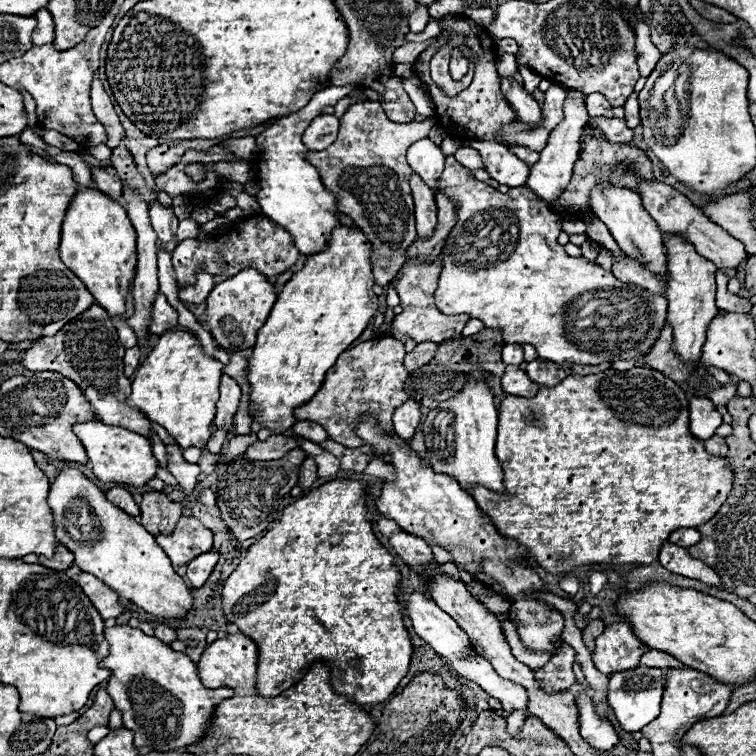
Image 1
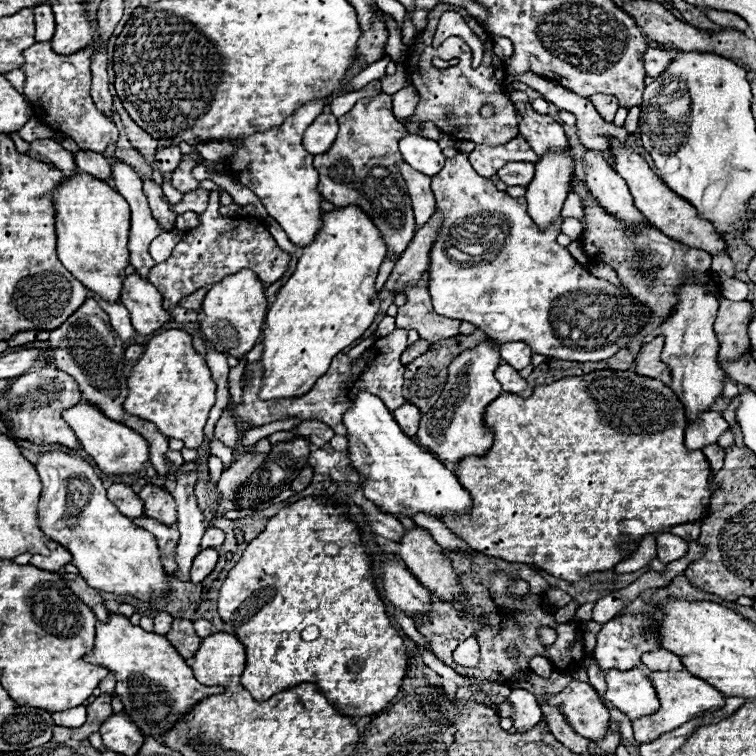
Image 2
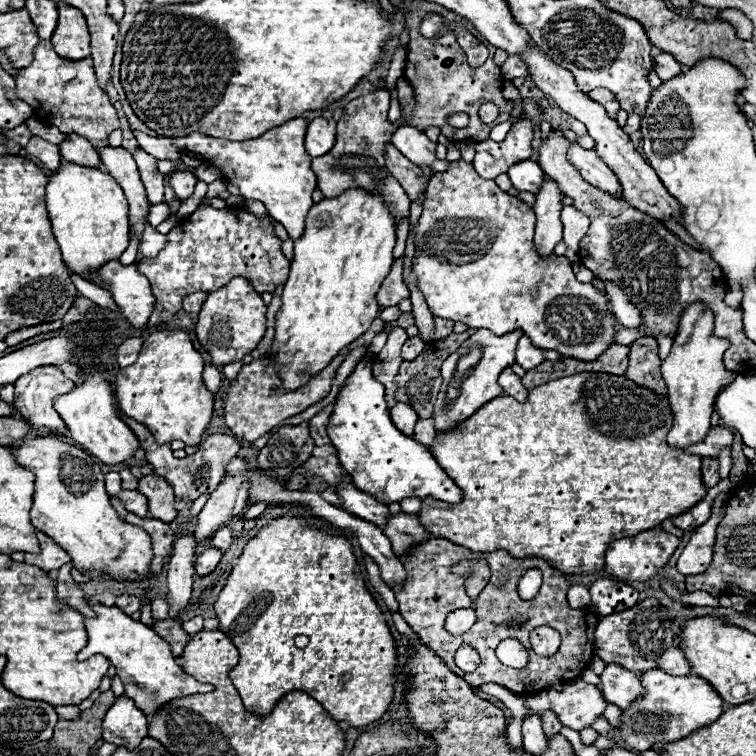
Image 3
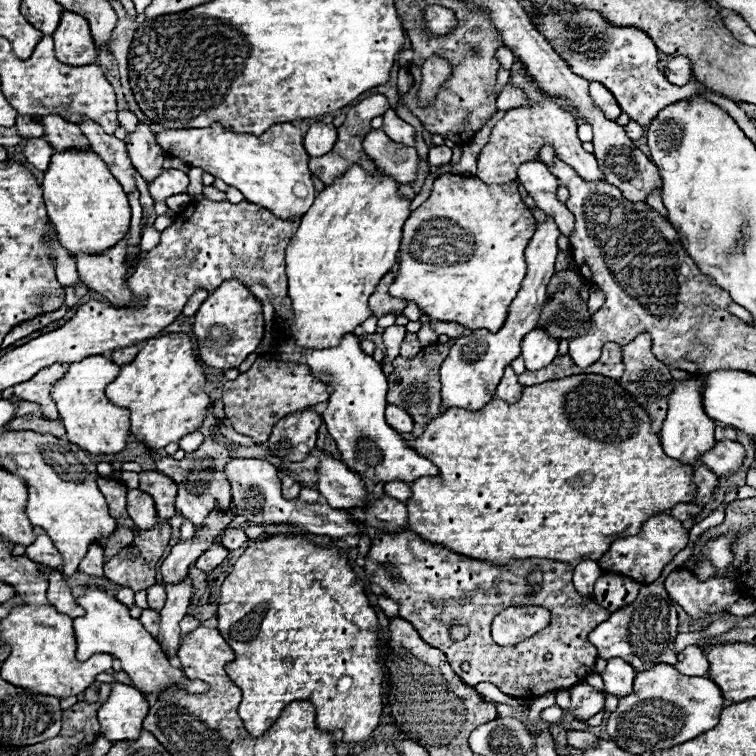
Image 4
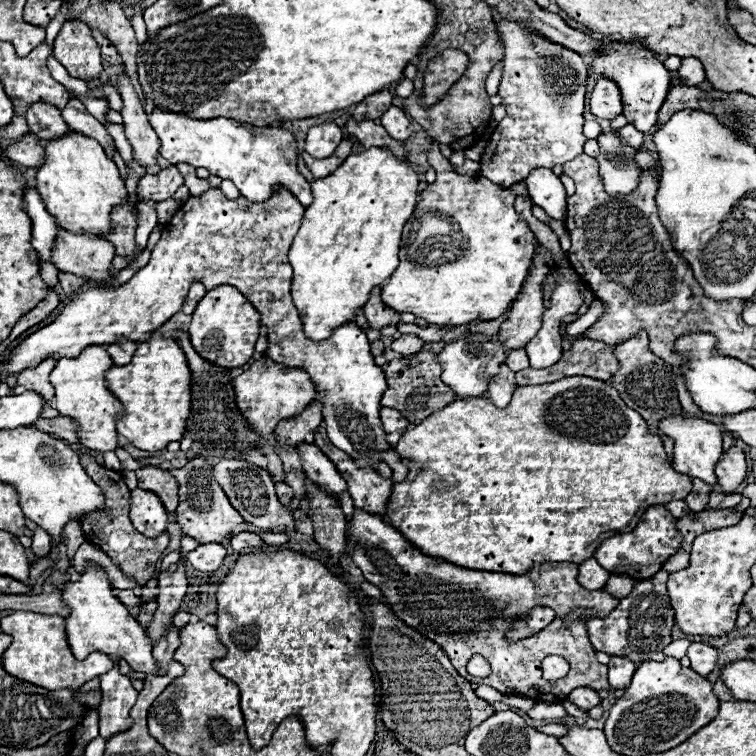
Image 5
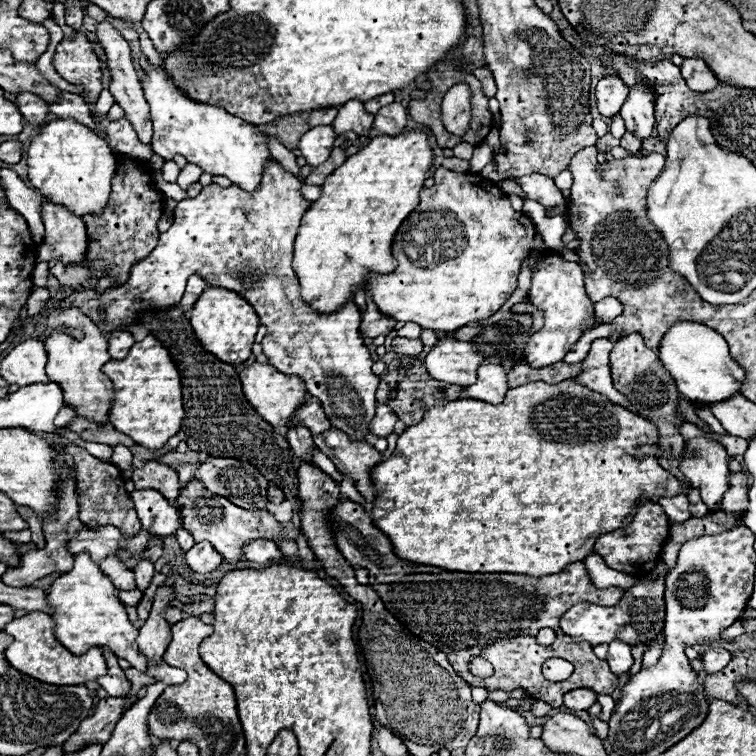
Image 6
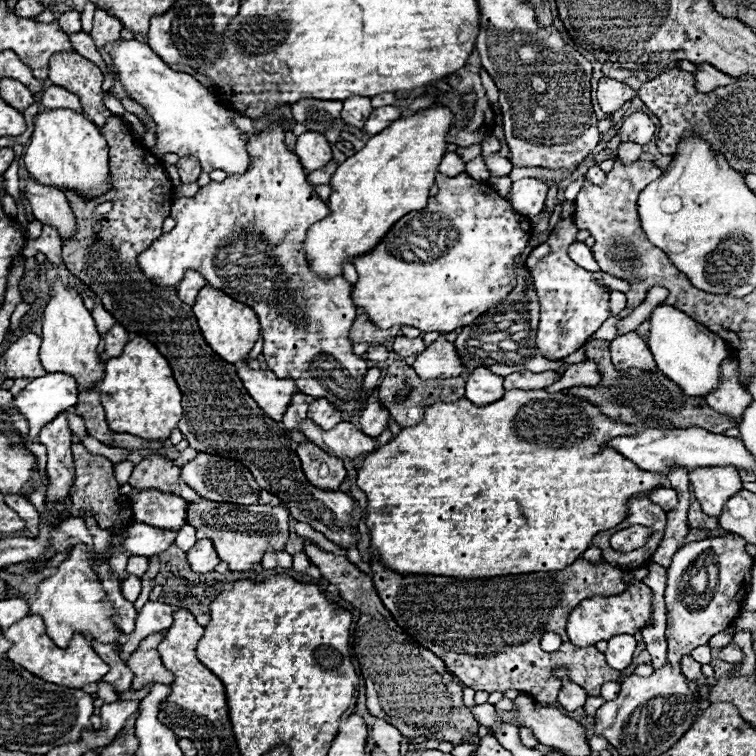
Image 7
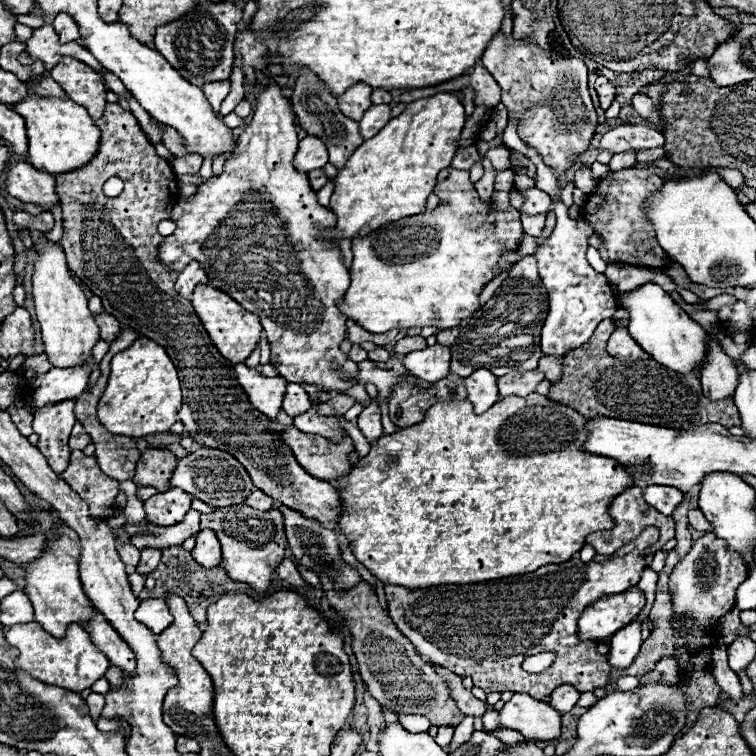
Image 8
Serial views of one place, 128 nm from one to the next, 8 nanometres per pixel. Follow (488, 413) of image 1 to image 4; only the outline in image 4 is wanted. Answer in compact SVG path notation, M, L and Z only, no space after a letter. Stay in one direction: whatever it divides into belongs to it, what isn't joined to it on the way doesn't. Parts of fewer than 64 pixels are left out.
M552 216L538 224L536 234L532 236L526 248L528 272L522 282L518 296L510 306L508 320L504 326L492 334L490 330L474 330L468 336L462 336L454 342L448 358L440 366L440 382L442 382L442 412L448 408L464 408L464 410L480 410L484 408L496 394L496 386L504 374L504 368L510 366L520 356L520 340L536 328L540 306L546 302L546 286L554 274L554 260L558 254L558 238L560 230L554 224Z

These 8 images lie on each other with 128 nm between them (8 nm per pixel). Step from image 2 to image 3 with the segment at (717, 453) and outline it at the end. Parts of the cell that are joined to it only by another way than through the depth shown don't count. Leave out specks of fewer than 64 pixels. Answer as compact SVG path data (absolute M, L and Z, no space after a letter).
M702 458L702 478L708 488L716 486L720 482L718 474L718 458Z

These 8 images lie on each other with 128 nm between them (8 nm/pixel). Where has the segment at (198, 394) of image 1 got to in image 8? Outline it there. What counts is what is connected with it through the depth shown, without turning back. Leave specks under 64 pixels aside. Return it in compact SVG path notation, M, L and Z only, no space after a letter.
M138 338L132 346L112 358L112 372L98 402L98 420L112 434L140 438L146 434L168 432L178 420L182 390L176 368L162 346L150 338Z

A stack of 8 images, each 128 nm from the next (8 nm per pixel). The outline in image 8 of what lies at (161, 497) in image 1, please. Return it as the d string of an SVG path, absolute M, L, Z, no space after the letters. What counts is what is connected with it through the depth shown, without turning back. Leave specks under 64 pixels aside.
M150 448L146 450L138 464L134 482L136 486L152 486L158 492L166 492L170 488L170 476L178 466L178 458L170 450Z

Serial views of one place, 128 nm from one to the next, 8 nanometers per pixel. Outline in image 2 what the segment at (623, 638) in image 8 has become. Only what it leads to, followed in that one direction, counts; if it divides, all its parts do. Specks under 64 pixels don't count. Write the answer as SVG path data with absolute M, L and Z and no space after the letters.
M608 670L606 682L606 700L612 702L614 708L626 714L632 722L642 716L652 716L660 708L648 670Z

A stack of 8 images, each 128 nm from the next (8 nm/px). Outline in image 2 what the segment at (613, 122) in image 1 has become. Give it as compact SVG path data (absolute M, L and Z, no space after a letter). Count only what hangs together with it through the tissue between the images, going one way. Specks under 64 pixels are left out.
M531 72L506 75L518 82L524 82L524 84L528 84L528 86L532 86L532 88L538 90L538 92L540 92L548 102L556 104L558 108L572 112L572 114L578 118L578 124L576 124L576 126L578 126L578 136L580 136L580 142L582 142L586 148L590 148L590 150L608 150L612 140L626 142L626 138L628 138L626 128L614 126L612 122L606 122L606 120L603 120L598 112L596 112L596 108L592 106L592 102L590 102L588 98L584 98L584 96L576 96L574 92L568 92L566 88L560 88L560 84L552 84L550 80L544 80L542 76L535 75Z

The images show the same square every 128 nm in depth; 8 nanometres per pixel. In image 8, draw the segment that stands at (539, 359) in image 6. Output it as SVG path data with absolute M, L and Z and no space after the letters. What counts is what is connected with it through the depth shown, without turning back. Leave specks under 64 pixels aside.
M560 200L556 202L554 212L556 228L534 252L534 258L538 262L540 280L548 292L550 308L542 326L542 352L546 356L564 356L566 352L586 344L596 326L616 314L618 302L614 286L586 260L588 238L594 234L592 228L582 220L572 220L568 216L568 206L564 206Z

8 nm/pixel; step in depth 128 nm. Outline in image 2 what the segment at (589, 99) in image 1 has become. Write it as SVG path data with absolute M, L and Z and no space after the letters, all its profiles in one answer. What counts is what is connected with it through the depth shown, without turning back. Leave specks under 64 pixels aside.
M592 96L590 100L592 100L594 108L598 110L598 114L600 114L604 120L608 120L608 122L614 120L614 114L616 114L616 110L618 110L618 104L616 104L616 98L614 98L614 96Z

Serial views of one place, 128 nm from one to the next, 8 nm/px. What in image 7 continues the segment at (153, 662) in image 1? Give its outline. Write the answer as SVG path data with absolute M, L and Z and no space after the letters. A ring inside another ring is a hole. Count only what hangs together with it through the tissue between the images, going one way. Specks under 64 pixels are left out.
M76 544L68 560L64 560L58 566L58 572L46 578L44 582L40 582L36 600L30 604L29 614L38 614L44 618L48 636L60 648L68 648L74 634L82 634L86 638L92 638L104 644L114 644L120 648L122 632L114 624L116 610L104 598L106 598L106 592L92 568L92 562L88 560L88 548L84 544ZM102 600L104 604L100 604Z

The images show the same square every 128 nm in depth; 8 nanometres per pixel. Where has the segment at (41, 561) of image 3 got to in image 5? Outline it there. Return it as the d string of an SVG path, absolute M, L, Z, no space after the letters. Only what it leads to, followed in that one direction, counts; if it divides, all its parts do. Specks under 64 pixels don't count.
M26 520L26 526L30 530L34 530L34 536L32 536L32 552L38 556L38 558L44 558L50 554L52 550L52 538L36 524L32 524L30 520Z

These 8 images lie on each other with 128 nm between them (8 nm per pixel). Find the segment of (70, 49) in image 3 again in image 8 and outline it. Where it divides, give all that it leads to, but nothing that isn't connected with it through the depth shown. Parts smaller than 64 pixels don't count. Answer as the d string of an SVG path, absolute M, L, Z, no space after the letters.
M62 56L60 62L48 72L74 100L84 106L92 120L98 120L106 108L106 90L102 84L102 76L72 56Z

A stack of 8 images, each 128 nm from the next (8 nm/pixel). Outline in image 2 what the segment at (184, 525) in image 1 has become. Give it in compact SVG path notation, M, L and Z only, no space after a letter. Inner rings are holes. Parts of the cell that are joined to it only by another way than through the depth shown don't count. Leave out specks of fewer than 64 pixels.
M138 518L134 524L146 528L148 532L154 532L154 536L158 538L158 546L162 552L162 566L168 574L176 574L178 572L178 564L176 564L176 546L178 546L178 528L174 526L166 526L162 522L156 522L152 518ZM208 526L206 532L204 532L200 546L203 549L216 548L216 546L220 546L220 544L224 544L224 532L218 530L218 528L214 528L214 526Z

